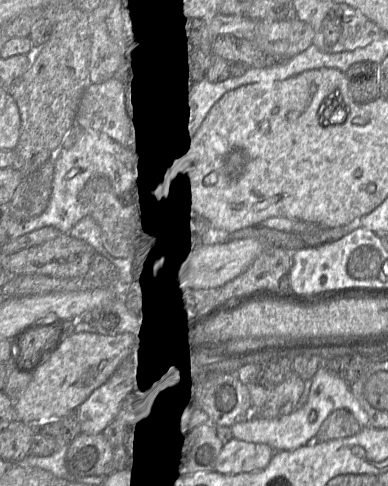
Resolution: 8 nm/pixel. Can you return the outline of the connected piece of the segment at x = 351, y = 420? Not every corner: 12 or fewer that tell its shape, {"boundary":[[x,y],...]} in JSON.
{"boundary":[[335,409],[313,443],[353,436],[361,428],[351,412]]}

